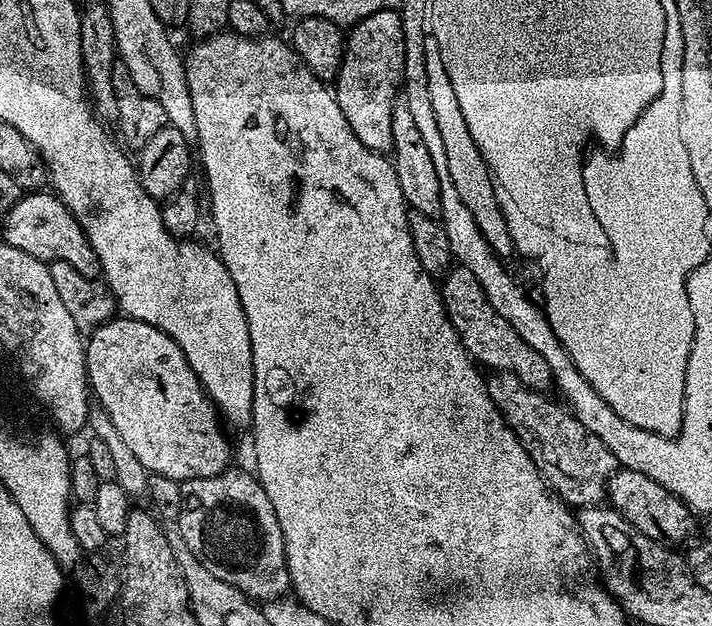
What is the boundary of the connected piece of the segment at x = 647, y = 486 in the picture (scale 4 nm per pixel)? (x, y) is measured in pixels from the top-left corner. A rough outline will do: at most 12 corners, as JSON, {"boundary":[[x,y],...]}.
{"boundary":[[620,468],[606,500],[651,540],[680,546],[694,513],[654,478]]}

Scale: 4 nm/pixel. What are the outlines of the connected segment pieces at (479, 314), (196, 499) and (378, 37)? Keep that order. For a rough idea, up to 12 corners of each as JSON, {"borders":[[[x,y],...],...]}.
{"borders":[[[449,267],[438,287],[477,365],[547,393],[550,366],[490,306],[478,278]],[[251,471],[185,480],[174,522],[256,602],[292,579],[282,526]],[[404,17],[347,29],[334,95],[362,146],[391,153]]]}

